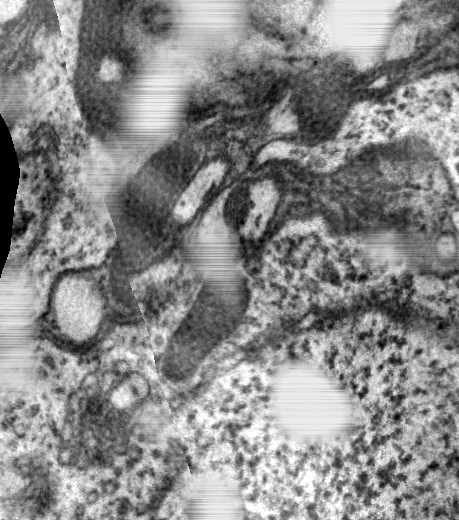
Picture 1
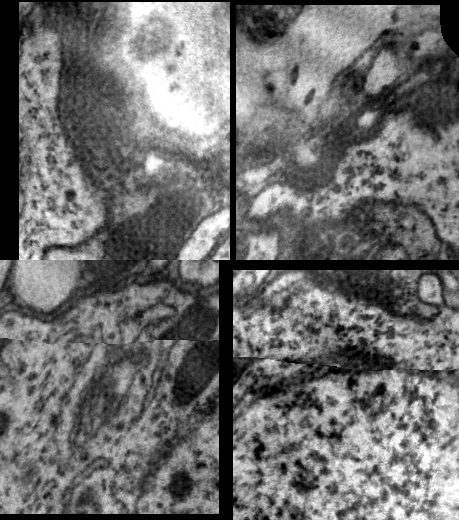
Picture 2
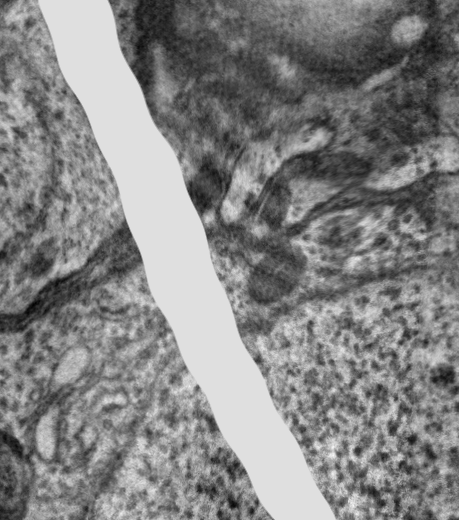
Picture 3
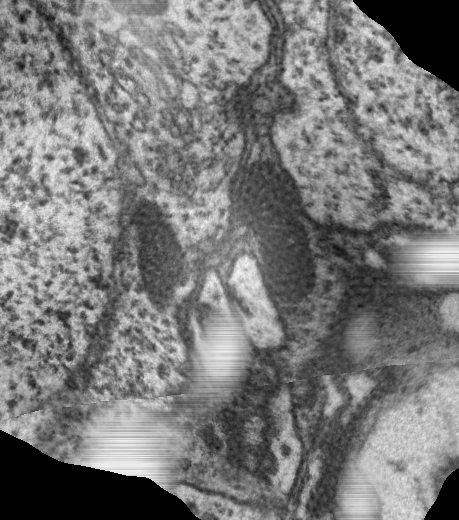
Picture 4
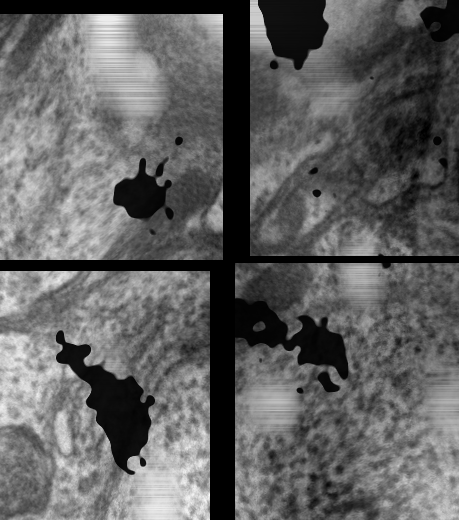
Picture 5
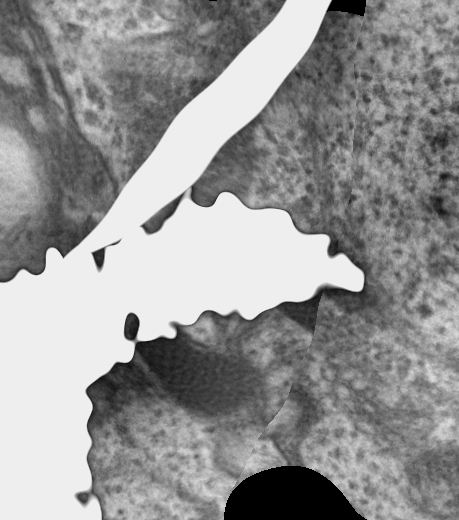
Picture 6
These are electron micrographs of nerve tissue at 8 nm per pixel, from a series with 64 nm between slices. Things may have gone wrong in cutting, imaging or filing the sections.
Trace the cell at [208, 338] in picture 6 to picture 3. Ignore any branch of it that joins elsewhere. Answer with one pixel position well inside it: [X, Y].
[248, 180]

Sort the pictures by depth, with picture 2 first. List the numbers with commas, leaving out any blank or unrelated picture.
2, 1, 6, 4, 5, 3

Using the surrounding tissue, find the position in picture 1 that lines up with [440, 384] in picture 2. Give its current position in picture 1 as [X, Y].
[410, 346]

